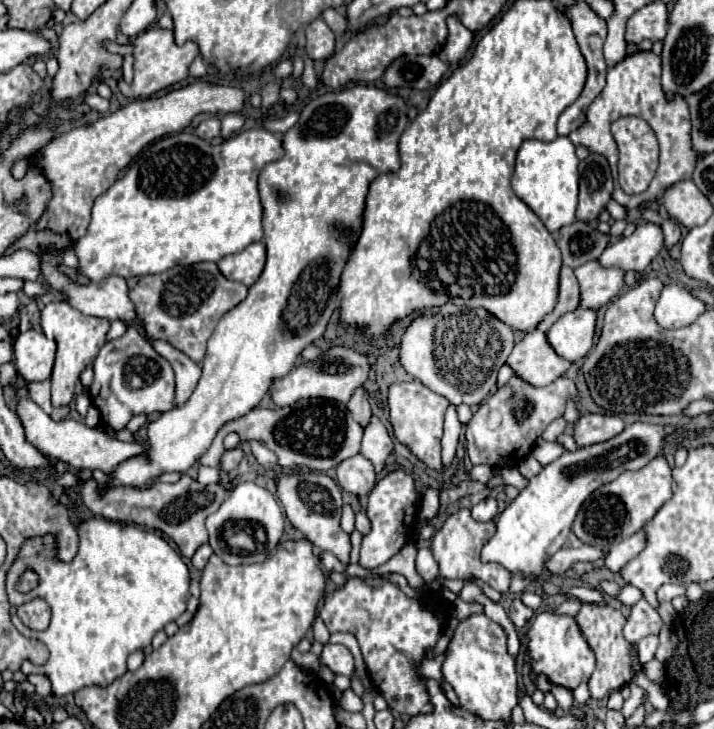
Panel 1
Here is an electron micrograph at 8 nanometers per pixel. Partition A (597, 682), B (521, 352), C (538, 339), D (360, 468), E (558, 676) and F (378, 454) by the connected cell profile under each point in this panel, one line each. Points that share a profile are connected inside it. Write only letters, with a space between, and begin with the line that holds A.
A
B C
D
E
F

